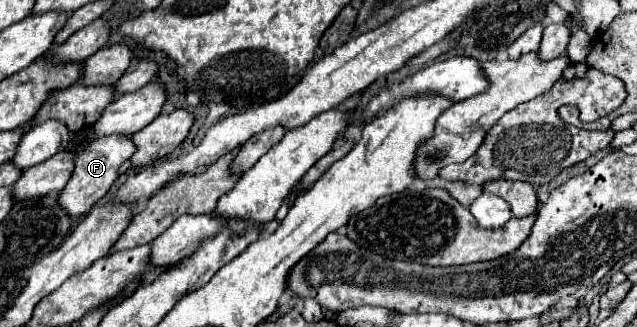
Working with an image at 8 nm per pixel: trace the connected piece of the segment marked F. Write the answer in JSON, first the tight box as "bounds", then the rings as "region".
{"bounds":[57,136,135,220],"region":[[[129,136],[101,138],[101,140],[91,142],[85,150],[77,152],[75,170],[71,174],[71,180],[67,182],[67,186],[57,196],[59,206],[63,206],[63,210],[67,210],[71,220],[85,216],[107,194],[107,190],[111,188],[111,184],[119,176],[119,166],[123,162],[127,162],[133,156],[133,152],[135,152],[135,144],[129,140]]]}

